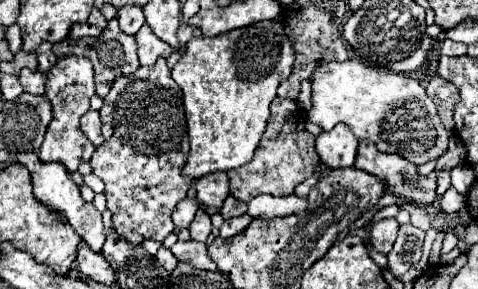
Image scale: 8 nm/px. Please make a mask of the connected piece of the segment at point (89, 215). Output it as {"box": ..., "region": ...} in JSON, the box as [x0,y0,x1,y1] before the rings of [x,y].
{"box":[17,152,105,252],"region":[[[23,152],[23,154],[17,156],[17,160],[31,172],[31,182],[33,182],[33,194],[35,194],[35,198],[41,204],[45,204],[45,206],[53,208],[55,212],[59,212],[75,228],[75,232],[81,236],[81,240],[89,248],[93,248],[95,252],[101,252],[103,242],[105,242],[101,212],[97,212],[93,204],[83,202],[83,198],[79,194],[79,186],[69,178],[67,168],[63,164],[43,164],[43,162],[39,162],[37,154],[33,154],[33,152]]]}

